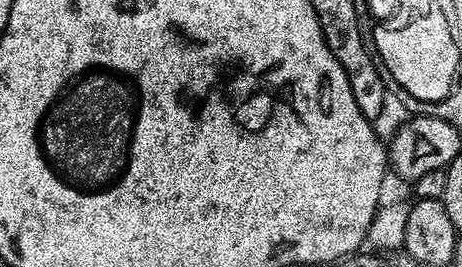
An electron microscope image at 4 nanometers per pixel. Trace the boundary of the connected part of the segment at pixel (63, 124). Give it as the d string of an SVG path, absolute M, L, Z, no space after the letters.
M85 65L85 69L77 69L61 81L61 89L50 95L49 105L37 116L37 157L65 189L73 189L81 197L105 197L105 193L121 189L125 177L129 177L141 109L145 109L145 89L141 89L141 80L132 71L117 69L117 65Z

